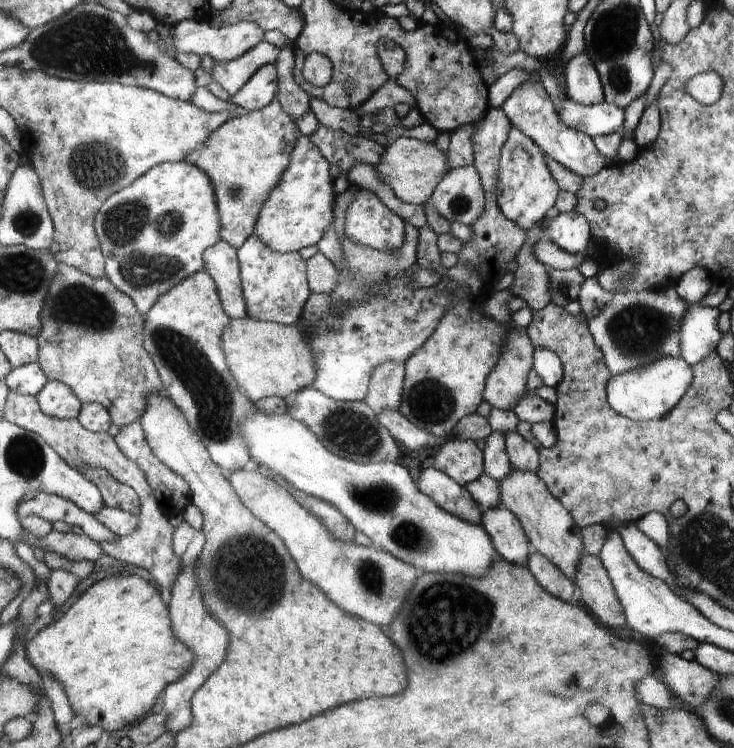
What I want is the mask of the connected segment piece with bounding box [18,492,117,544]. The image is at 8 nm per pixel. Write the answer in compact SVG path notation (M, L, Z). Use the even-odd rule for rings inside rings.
M48 492L40 493L31 501L22 502L19 505L18 514L22 520L32 514L38 514L52 523L63 520L72 526L75 524L100 544L114 542L117 538L113 532L96 520L96 515L86 512L84 508L80 508L76 502L68 500L66 497Z

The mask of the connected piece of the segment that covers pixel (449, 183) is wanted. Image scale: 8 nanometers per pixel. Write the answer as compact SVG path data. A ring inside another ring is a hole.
M469 164L451 168L436 186L428 204L432 204L446 220L462 222L470 227L484 214L486 196L479 171Z

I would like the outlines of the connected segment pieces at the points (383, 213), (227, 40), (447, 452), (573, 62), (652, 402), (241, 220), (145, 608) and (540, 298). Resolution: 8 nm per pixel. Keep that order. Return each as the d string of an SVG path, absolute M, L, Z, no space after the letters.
M358 187L354 198L346 209L344 220L344 232L350 240L360 243L360 246L378 250L378 252L398 252L400 246L404 246L406 222L391 211L380 201L376 193L366 188Z
M183 20L172 27L171 39L174 40L176 52L188 52L203 57L210 56L214 62L230 62L240 56L244 56L248 50L252 50L256 44L265 40L265 32L256 26L254 22L240 22L232 26L212 26L207 22L195 20Z
M454 436L440 446L433 467L464 487L478 480L484 472L482 450L476 442Z
M584 50L566 63L566 92L584 106L605 104L602 79Z
M660 358L650 366L610 378L608 403L615 412L635 421L655 421L666 416L684 396L694 378L692 367L683 358Z
M274 97L264 108L228 120L204 145L186 154L184 162L200 168L208 176L216 196L220 237L235 249L252 236L260 208L268 200L272 188L280 182L284 170L288 170L292 148L300 134L297 123Z
M107 576L106 578L100 579L88 592L85 592L81 595L80 600L69 606L70 610L60 618L56 620L54 624L50 624L48 628L44 628L28 646L28 652L30 652L30 658L34 662L36 668L40 670L50 670L66 688L67 695L71 702L71 706L75 711L75 714L78 717L86 716L87 723L90 726L100 726L103 728L104 732L116 732L136 720L140 720L142 716L146 716L150 712L150 708L154 706L158 694L167 688L168 685L171 685L173 682L178 682L184 674L188 674L188 668L192 666L194 662L194 654L182 646L174 636L172 636L172 630L170 630L170 616L168 616L168 610L166 606L162 606L162 598L160 592L157 590L156 586L150 584L150 582L140 578L140 576Z
M552 207L542 222L538 222L536 226L527 230L527 241L516 254L518 270L513 273L514 282L508 290L513 296L524 299L532 311L543 309L551 304L549 268L534 258L534 246L540 238L542 240L547 238L544 230L548 222L554 220L558 214L560 212L556 207Z

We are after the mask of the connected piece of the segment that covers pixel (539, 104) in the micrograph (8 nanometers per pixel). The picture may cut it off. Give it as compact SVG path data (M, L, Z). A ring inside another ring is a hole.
M532 78L530 82L516 88L516 92L512 92L500 109L504 111L511 125L523 131L528 138L533 139L540 146L540 150L545 151L545 154L554 158L562 166L567 167L568 170L575 171L583 179L586 176L594 176L606 166L606 160L598 152L593 139L587 134L572 130L560 122L560 118L556 116L551 95L546 92L546 88L542 86L540 80Z

